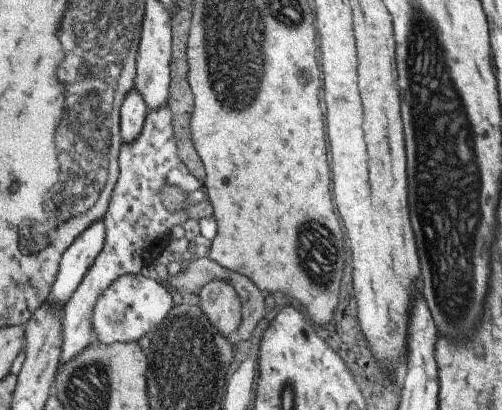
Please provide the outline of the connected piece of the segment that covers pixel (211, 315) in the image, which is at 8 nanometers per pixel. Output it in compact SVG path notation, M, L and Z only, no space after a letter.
M215 279L205 283L198 292L199 308L206 314L212 325L224 336L235 340L235 330L240 323L241 305L240 298L232 287L231 283L224 280Z

